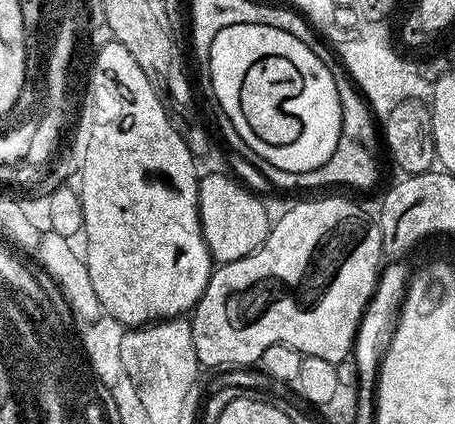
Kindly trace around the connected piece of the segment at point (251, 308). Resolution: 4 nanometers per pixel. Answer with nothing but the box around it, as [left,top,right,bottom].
[189,197,384,371]

